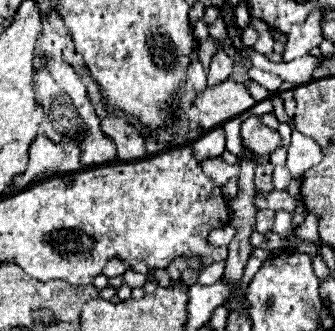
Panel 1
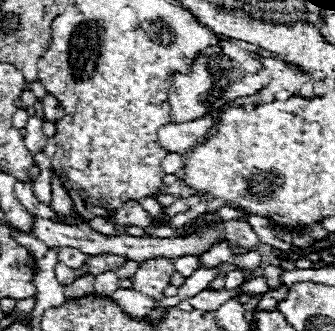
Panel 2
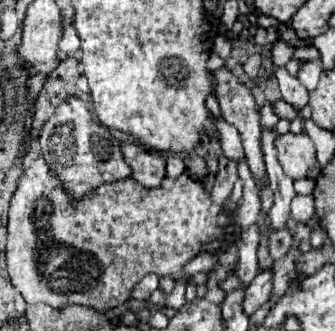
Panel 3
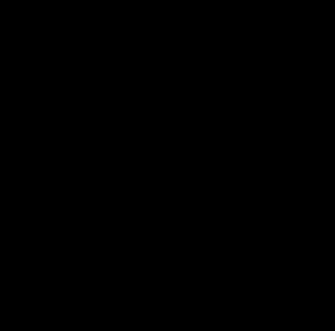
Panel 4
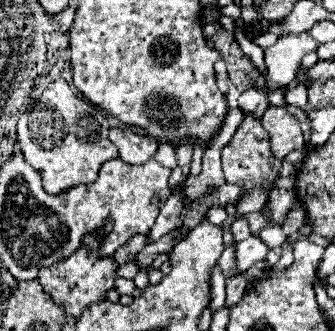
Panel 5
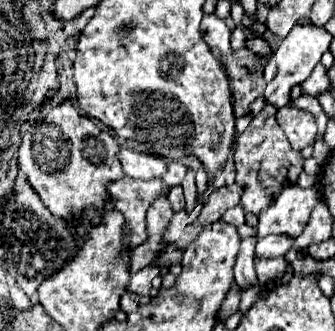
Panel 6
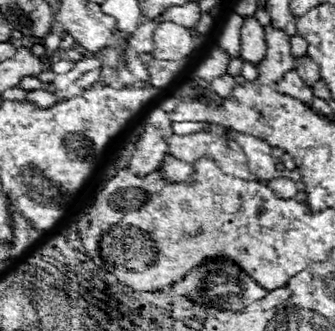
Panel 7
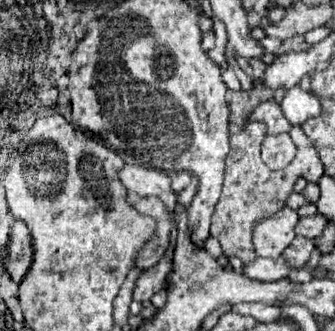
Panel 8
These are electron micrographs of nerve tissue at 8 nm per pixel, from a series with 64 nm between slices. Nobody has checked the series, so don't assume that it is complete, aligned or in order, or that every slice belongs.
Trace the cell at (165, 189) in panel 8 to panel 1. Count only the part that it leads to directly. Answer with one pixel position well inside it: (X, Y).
(129, 142)

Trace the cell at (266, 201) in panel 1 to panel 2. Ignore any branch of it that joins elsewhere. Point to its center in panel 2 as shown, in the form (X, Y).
(83, 285)

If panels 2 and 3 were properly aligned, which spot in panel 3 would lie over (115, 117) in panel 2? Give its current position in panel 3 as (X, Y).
(137, 228)

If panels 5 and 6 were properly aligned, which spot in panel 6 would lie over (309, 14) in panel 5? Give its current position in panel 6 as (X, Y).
(323, 14)

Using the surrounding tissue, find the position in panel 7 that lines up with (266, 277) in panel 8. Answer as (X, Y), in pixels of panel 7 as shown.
(261, 34)

